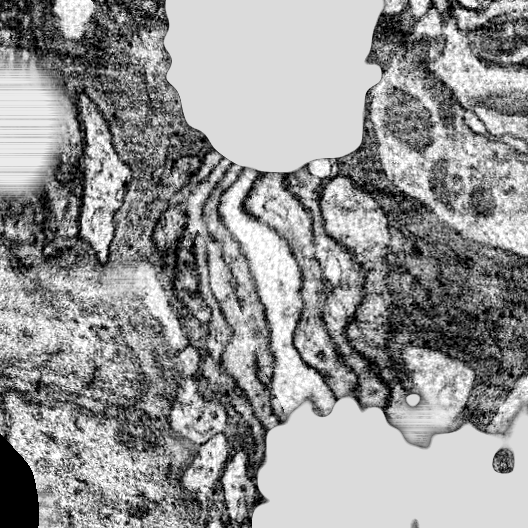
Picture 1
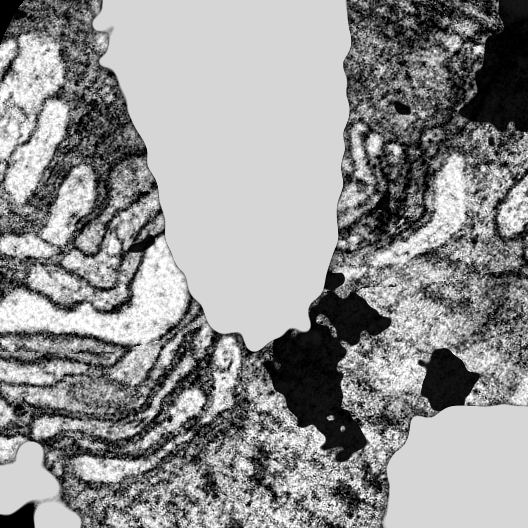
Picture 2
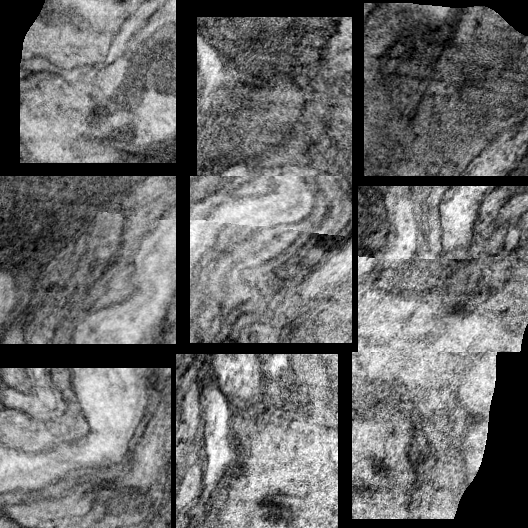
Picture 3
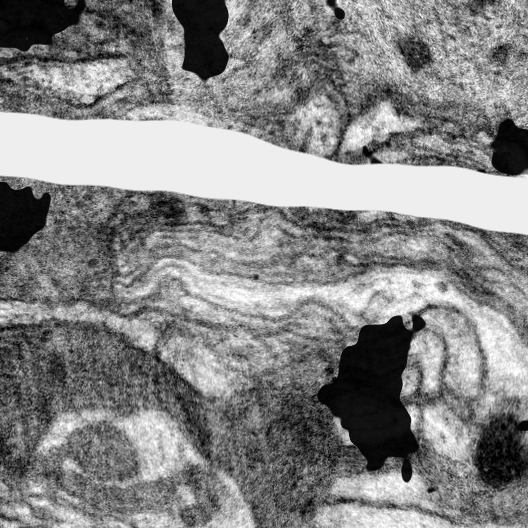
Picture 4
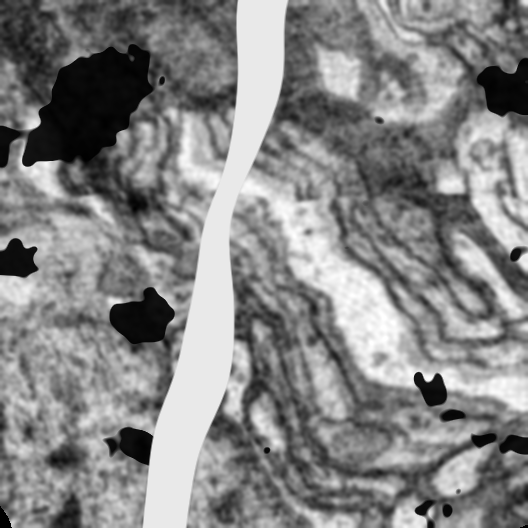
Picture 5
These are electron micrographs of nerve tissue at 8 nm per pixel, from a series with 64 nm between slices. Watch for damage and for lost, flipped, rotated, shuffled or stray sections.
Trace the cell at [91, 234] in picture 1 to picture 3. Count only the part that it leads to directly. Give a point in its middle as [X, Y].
[460, 201]

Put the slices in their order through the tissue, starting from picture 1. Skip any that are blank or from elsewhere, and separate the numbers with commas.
1, 4, 3, 2, 5

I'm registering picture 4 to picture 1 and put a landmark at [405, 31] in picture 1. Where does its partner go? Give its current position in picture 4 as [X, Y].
[11, 465]

